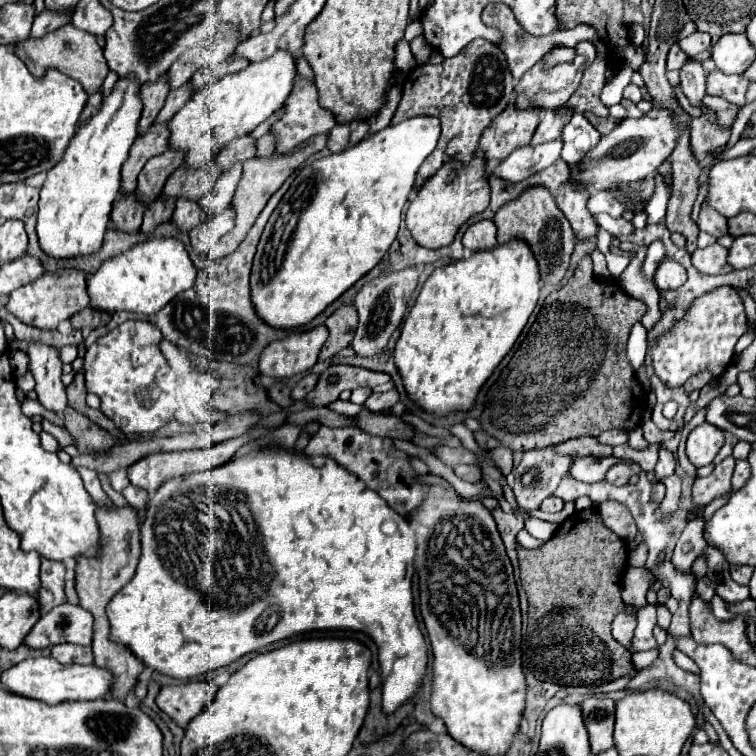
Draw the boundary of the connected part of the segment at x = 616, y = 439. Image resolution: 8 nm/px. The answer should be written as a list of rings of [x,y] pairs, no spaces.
[[[608,430],[608,432],[602,432],[598,436],[598,440],[602,444],[608,444],[608,446],[616,446],[616,444],[626,444],[628,442],[628,432],[626,430]]]

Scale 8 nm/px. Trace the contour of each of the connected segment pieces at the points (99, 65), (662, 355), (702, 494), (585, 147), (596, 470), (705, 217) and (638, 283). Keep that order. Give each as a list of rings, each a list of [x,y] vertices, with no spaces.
[[[66,24],[66,26],[60,26],[58,30],[54,32],[48,32],[46,36],[42,38],[26,38],[22,42],[14,42],[12,44],[12,50],[16,56],[20,56],[22,60],[26,60],[28,68],[32,74],[36,76],[42,76],[46,68],[60,68],[60,72],[84,82],[84,90],[88,94],[96,92],[106,74],[108,74],[108,64],[106,64],[106,58],[102,54],[102,48],[96,44],[94,36],[90,32],[84,32],[80,28],[76,28],[74,24]]]
[[[720,286],[708,294],[702,294],[694,304],[690,304],[686,316],[674,322],[662,336],[648,340],[652,368],[666,386],[682,386],[690,376],[704,370],[708,370],[712,376],[720,376],[732,362],[738,338],[752,330],[754,324],[748,322],[736,290],[732,286]]]
[[[728,456],[720,464],[716,464],[716,468],[714,468],[714,472],[710,476],[696,478],[694,488],[692,488],[694,502],[698,506],[706,506],[714,498],[718,498],[718,496],[722,496],[726,492],[732,492],[732,486],[730,486],[732,470],[734,470],[734,458]]]
[[[574,114],[572,120],[564,126],[562,132],[564,138],[564,148],[562,148],[562,158],[572,166],[580,166],[584,160],[586,152],[598,146],[602,134],[584,118],[584,114]]]
[[[586,456],[586,458],[574,458],[572,464],[572,476],[582,480],[582,482],[602,482],[608,468],[612,468],[614,464],[624,462],[616,456],[608,456],[608,458],[594,458],[594,456]]]
[[[702,204],[700,218],[698,218],[698,226],[700,226],[702,232],[708,232],[708,234],[712,234],[716,238],[730,234],[730,230],[728,230],[728,218],[724,218],[714,208],[708,208],[706,204]]]
[[[622,242],[620,248],[622,250],[634,250],[636,252],[636,258],[628,264],[628,268],[620,274],[618,280],[620,280],[622,288],[630,296],[634,296],[634,298],[638,298],[638,300],[642,300],[646,304],[646,314],[642,318],[642,324],[646,328],[652,328],[660,320],[660,308],[658,308],[660,294],[658,294],[658,288],[654,286],[654,282],[642,278],[640,276],[640,270],[638,270],[640,264],[642,264],[642,260],[644,260],[644,256],[646,256],[646,250],[644,248],[638,248],[638,246],[630,244],[630,242]]]

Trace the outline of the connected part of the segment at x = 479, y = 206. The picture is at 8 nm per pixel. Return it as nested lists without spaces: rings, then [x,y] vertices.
[[[478,150],[468,164],[450,160],[440,168],[440,172],[426,178],[424,184],[416,188],[416,196],[410,202],[410,208],[406,212],[406,226],[420,246],[440,248],[450,244],[458,228],[470,216],[482,212],[490,204],[490,184],[488,184],[486,166],[488,162]]]

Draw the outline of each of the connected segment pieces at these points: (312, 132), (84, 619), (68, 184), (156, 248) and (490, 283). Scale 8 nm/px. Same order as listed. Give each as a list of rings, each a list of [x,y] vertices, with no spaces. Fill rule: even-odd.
[[[296,76],[292,96],[286,100],[286,114],[272,126],[278,136],[276,152],[290,152],[308,138],[330,132],[336,124],[336,116],[318,104],[316,86],[302,76]]]
[[[66,602],[40,616],[40,620],[32,628],[32,634],[26,636],[24,644],[28,644],[30,648],[46,648],[64,642],[90,646],[92,634],[94,616],[90,612],[84,612],[84,608],[80,606]]]
[[[128,74],[118,78],[98,112],[78,126],[64,158],[48,172],[40,190],[36,232],[46,254],[54,258],[74,258],[92,254],[100,248],[110,222],[112,204],[120,194],[122,164],[138,136],[140,114],[140,82],[136,80],[136,74]]]
[[[160,236],[154,240],[144,240],[128,248],[126,252],[108,258],[100,270],[88,278],[90,306],[104,312],[136,312],[136,314],[156,314],[174,296],[192,288],[196,280],[196,268],[190,260],[186,246],[176,236]]]
[[[520,238],[436,268],[406,316],[394,348],[394,360],[410,398],[440,416],[470,410],[480,384],[508,354],[526,326],[540,288],[538,260]]]

